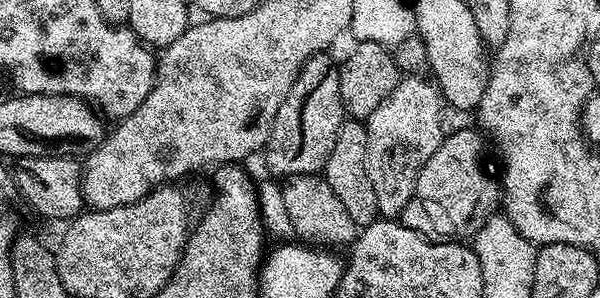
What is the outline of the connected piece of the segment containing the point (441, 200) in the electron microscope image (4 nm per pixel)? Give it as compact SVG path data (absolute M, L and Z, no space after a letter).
M475 127L444 136L437 151L429 155L429 163L417 175L413 195L401 214L405 227L432 241L474 238L475 232L501 205L500 182L496 178L494 181L483 166L483 140L484 134Z

